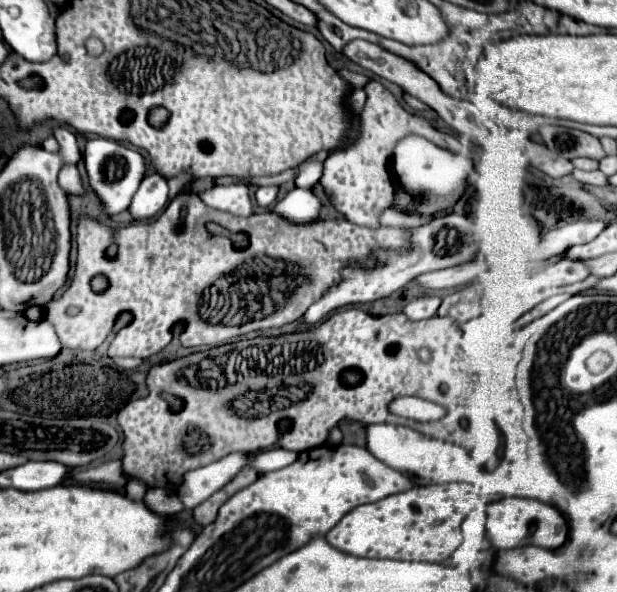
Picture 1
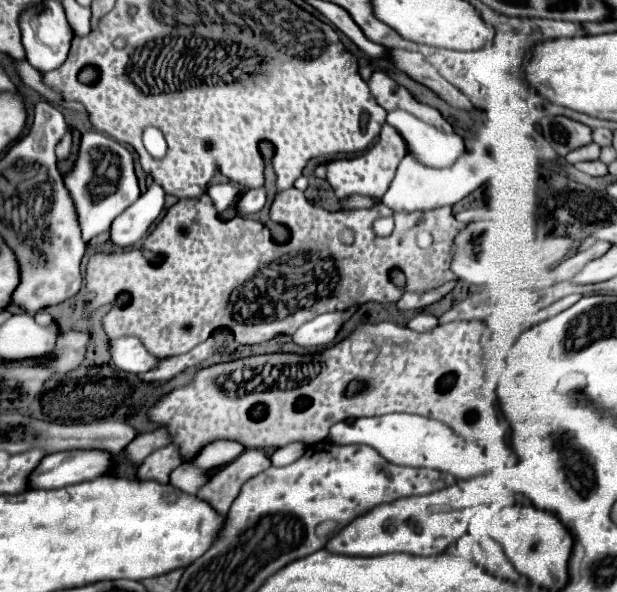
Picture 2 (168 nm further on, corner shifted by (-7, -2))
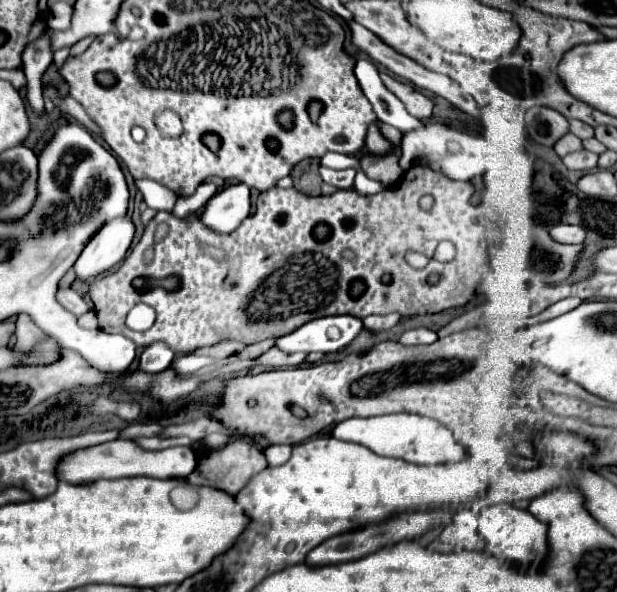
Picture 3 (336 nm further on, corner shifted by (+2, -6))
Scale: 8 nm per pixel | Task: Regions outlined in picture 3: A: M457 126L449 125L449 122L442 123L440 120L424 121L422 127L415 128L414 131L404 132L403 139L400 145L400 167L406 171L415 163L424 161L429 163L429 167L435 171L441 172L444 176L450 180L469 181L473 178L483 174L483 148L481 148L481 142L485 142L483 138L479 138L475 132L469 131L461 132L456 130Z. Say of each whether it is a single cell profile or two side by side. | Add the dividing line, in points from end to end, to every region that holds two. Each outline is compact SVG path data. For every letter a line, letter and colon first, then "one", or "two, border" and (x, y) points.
A: one

